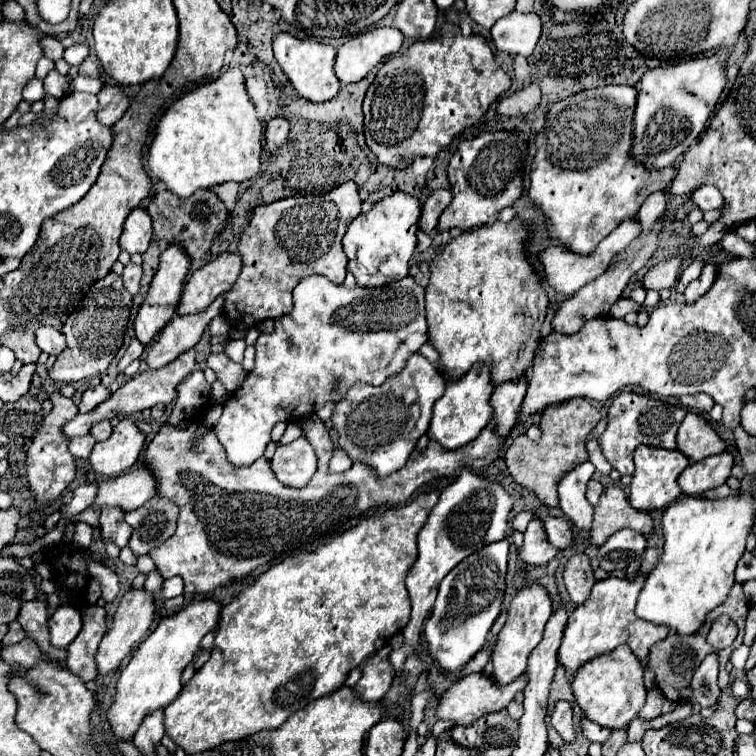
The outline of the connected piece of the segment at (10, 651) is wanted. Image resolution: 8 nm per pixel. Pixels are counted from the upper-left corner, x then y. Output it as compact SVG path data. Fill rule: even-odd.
M25 637L23 641L19 641L19 643L15 643L15 645L5 647L5 649L1 651L1 657L3 657L3 661L7 661L7 663L17 663L17 665L25 665L25 667L33 667L35 663L47 659L47 657L41 653L37 641L33 641L33 639L29 639L29 637Z

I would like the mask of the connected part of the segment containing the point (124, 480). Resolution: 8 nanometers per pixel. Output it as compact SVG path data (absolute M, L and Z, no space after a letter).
M141 463L139 467L133 467L123 475L101 481L95 505L99 507L119 505L125 511L131 511L141 507L155 495L157 495L157 479L147 469L147 465Z

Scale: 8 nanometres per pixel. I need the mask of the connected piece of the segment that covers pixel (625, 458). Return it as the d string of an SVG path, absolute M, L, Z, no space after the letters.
M621 391L611 399L609 413L607 413L607 429L599 437L601 451L605 459L621 473L633 473L633 451L637 445L651 445L651 447L663 447L663 449L675 449L675 435L677 427L681 425L683 417L687 415L687 409L663 403L659 399L637 395L633 391Z

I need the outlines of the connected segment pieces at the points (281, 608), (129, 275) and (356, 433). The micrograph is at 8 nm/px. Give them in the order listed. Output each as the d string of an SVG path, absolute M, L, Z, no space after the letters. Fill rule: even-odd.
M424 492L420 494L415 501L405 503L401 507L391 507L381 511L379 515L373 517L365 517L363 521L359 521L355 527L347 529L345 533L333 537L329 543L317 547L315 551L309 553L301 553L301 555L289 555L285 557L281 563L273 565L261 573L253 585L245 587L229 605L223 607L223 621L219 621L217 633L215 633L215 645L211 649L211 657L209 661L193 675L193 679L183 687L183 691L177 695L177 699L173 703L169 703L165 707L165 731L167 735L185 749L187 755L205 751L207 747L217 747L219 743L225 741L235 741L241 737L247 737L255 731L261 729L275 729L279 727L293 711L303 709L303 705L307 705L311 699L315 697L323 697L335 689L339 689L345 679L347 673L353 667L359 667L371 653L375 653L379 647L383 647L391 635L399 633L405 629L405 625L409 623L409 615L411 615L411 603L409 603L409 593L405 587L405 577L409 573L409 569L413 567L415 559L417 559L417 535L421 531L421 527L427 521L429 511L435 506L439 500L440 492Z
M129 263L125 269L123 269L123 285L125 289L131 293L131 295L137 295L139 291L139 281L141 281L141 267L135 265L135 263Z
M419 353L409 359L403 373L389 379L383 387L373 387L369 383L351 385L331 417L339 431L339 447L345 449L353 461L375 467L381 477L399 471L415 449L417 439L429 429L433 403L443 395L443 391L445 379Z

